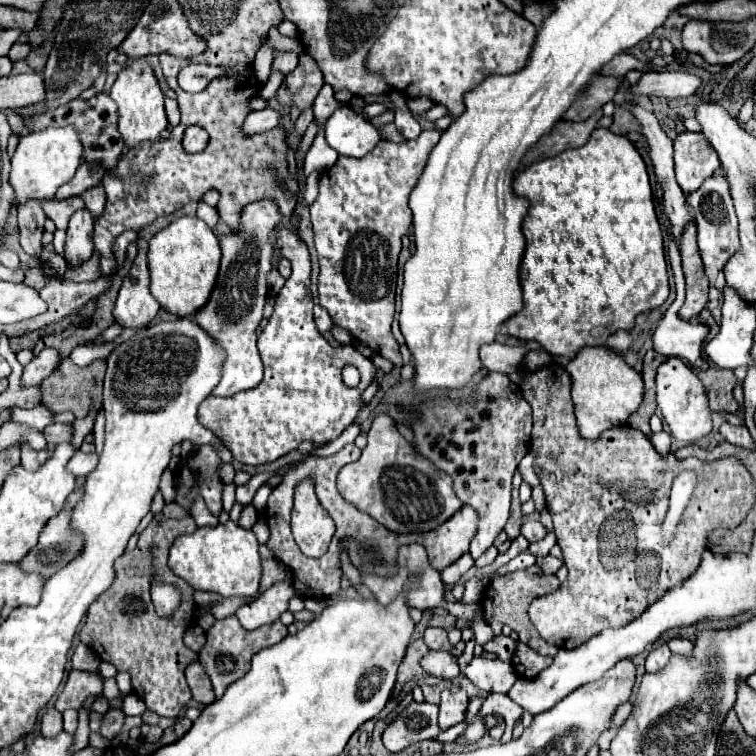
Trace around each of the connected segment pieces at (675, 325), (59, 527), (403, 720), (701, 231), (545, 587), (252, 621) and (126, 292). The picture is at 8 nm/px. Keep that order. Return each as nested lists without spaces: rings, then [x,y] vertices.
[[[656,182],[656,196],[660,205],[663,224],[666,227],[667,232],[669,250],[668,257],[675,281],[676,298],[674,303],[668,307],[666,315],[662,317],[662,321],[660,321],[660,325],[658,325],[656,333],[654,333],[654,349],[656,349],[660,355],[666,355],[666,357],[682,357],[682,359],[686,359],[688,363],[692,363],[692,365],[700,367],[700,361],[704,361],[704,363],[706,363],[706,359],[702,357],[702,343],[704,343],[704,339],[706,339],[706,335],[708,335],[710,327],[708,327],[706,323],[700,323],[700,321],[684,321],[684,319],[680,319],[680,317],[678,317],[678,309],[682,307],[685,301],[686,283],[681,265],[679,245],[676,239],[672,237],[669,219],[664,215],[662,205],[662,188],[658,182]]]
[[[74,489],[62,513],[46,523],[38,545],[20,561],[24,571],[36,571],[48,579],[78,555],[78,549],[82,549],[82,537],[70,533],[70,511],[78,503],[78,497],[82,497],[82,489]]]
[[[412,701],[386,729],[384,747],[392,753],[406,749],[406,745],[434,739],[440,733],[438,727],[438,705]]]
[[[718,171],[714,177],[706,179],[694,193],[690,193],[686,197],[686,203],[690,205],[690,209],[696,215],[698,247],[700,247],[704,267],[708,271],[720,271],[726,265],[726,261],[732,257],[732,253],[736,253],[736,249],[740,247],[738,221],[736,221],[736,213],[734,213],[734,207],[732,207],[730,185],[728,185],[726,177]]]
[[[528,567],[528,569],[522,569],[522,571],[514,571],[514,573],[506,573],[506,575],[498,575],[494,577],[486,591],[484,591],[484,597],[482,597],[482,609],[484,609],[484,615],[486,615],[486,621],[488,625],[492,627],[494,635],[500,635],[502,633],[502,627],[510,625],[518,635],[520,635],[520,643],[526,643],[530,645],[536,653],[542,653],[542,655],[555,657],[558,653],[558,647],[546,643],[538,631],[534,629],[532,621],[528,619],[528,607],[532,603],[532,599],[540,597],[540,595],[548,595],[548,593],[554,593],[556,589],[560,587],[560,581],[556,575],[546,575],[540,571],[540,567]]]
[[[278,581],[268,591],[262,593],[256,601],[242,605],[236,613],[238,621],[244,629],[258,629],[262,625],[274,623],[288,609],[288,601],[294,595],[294,587],[290,581]]]
[[[138,239],[138,257],[132,263],[130,273],[124,277],[116,307],[114,307],[114,323],[118,323],[124,329],[134,327],[146,327],[160,311],[158,301],[152,297],[148,285],[150,285],[150,273],[148,273],[148,241]]]

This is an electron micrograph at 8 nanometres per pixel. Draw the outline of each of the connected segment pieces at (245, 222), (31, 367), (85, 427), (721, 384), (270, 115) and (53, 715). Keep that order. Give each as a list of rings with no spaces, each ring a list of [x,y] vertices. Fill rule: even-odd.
[[[264,199],[260,203],[248,203],[242,211],[242,229],[220,237],[222,247],[222,265],[218,283],[212,291],[212,297],[206,307],[202,307],[194,319],[206,329],[228,353],[224,361],[222,381],[212,395],[230,397],[238,391],[256,387],[262,381],[262,361],[256,347],[256,329],[262,319],[262,309],[266,303],[266,275],[272,269],[272,243],[270,235],[274,231],[274,219],[282,217],[274,201]],[[270,215],[270,219],[268,219]]]
[[[46,347],[42,349],[26,367],[24,367],[24,375],[22,375],[22,383],[26,387],[30,385],[40,385],[52,371],[56,371],[56,367],[60,365],[62,355],[58,349],[54,347]]]
[[[91,405],[90,412],[86,418],[84,418],[83,420],[74,420],[74,436],[72,439],[72,445],[74,448],[79,449],[82,445],[84,438],[92,432],[95,419],[96,412],[94,407]]]
[[[710,365],[706,371],[700,373],[702,383],[708,389],[708,399],[710,399],[710,409],[712,411],[726,411],[726,413],[736,413],[738,401],[734,399],[734,387],[738,385],[738,379],[734,371],[730,369],[718,369],[716,365]]]
[[[270,107],[262,109],[262,111],[252,111],[246,117],[246,121],[242,125],[242,131],[248,133],[248,135],[250,133],[264,133],[264,131],[274,129],[280,123],[280,119],[282,119],[282,115],[274,109],[270,109]]]
[[[48,709],[42,717],[42,723],[40,723],[40,733],[44,737],[54,737],[58,733],[62,733],[62,713],[56,711],[56,709]]]

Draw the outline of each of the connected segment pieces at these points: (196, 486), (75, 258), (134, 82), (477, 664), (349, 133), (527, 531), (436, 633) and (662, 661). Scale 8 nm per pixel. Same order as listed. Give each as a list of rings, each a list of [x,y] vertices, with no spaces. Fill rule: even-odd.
[[[210,445],[198,447],[196,455],[180,469],[180,485],[176,489],[176,503],[190,509],[196,497],[204,497],[214,515],[222,511],[222,481],[218,477],[220,457]]]
[[[80,209],[72,215],[64,245],[64,259],[68,267],[80,267],[84,261],[92,257],[94,251],[92,229],[94,229],[94,219],[88,209]]]
[[[144,57],[134,59],[124,69],[120,69],[118,79],[110,91],[110,97],[118,105],[118,113],[120,113],[118,129],[124,135],[124,141],[130,149],[140,145],[142,141],[156,141],[160,137],[160,131],[168,127],[166,113],[164,113],[164,95],[158,87],[154,69]]]
[[[474,657],[462,673],[478,689],[484,689],[488,693],[508,693],[518,679],[510,663],[504,663],[500,659],[490,661],[484,657]]]
[[[338,107],[326,121],[326,141],[340,155],[364,157],[380,139],[378,129],[350,107]]]
[[[526,521],[524,525],[522,525],[522,535],[530,541],[530,543],[534,543],[534,541],[540,541],[540,539],[544,539],[546,537],[546,529],[544,529],[544,525],[540,523],[540,521]]]
[[[428,627],[424,633],[424,643],[428,645],[430,651],[446,651],[446,653],[452,653],[454,657],[460,657],[464,653],[464,643],[460,641],[458,645],[450,645],[444,629]]]
[[[664,643],[664,645],[658,645],[658,647],[654,647],[650,653],[648,653],[648,657],[646,657],[646,671],[658,671],[658,669],[662,669],[662,667],[666,667],[666,663],[670,661],[670,649],[668,649],[668,645]]]

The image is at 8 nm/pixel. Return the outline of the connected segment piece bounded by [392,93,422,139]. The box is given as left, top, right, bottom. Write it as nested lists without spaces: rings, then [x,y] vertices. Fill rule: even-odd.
[[[392,93],[392,101],[394,101],[394,123],[398,127],[398,131],[406,137],[406,139],[418,139],[422,127],[416,121],[416,117],[410,113],[410,109],[406,107],[406,101],[400,93]]]

